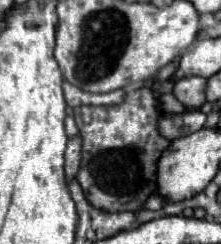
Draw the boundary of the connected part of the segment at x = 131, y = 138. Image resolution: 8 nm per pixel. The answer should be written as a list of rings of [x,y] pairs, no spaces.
[[[145,86],[127,92],[125,100],[115,106],[77,106],[75,108],[73,118],[83,138],[83,158],[81,158],[77,180],[83,186],[87,200],[95,208],[107,212],[127,212],[127,210],[137,212],[143,208],[143,202],[157,192],[157,176],[155,176],[157,158],[169,146],[169,140],[165,140],[157,132],[157,116],[159,116],[159,102]]]

